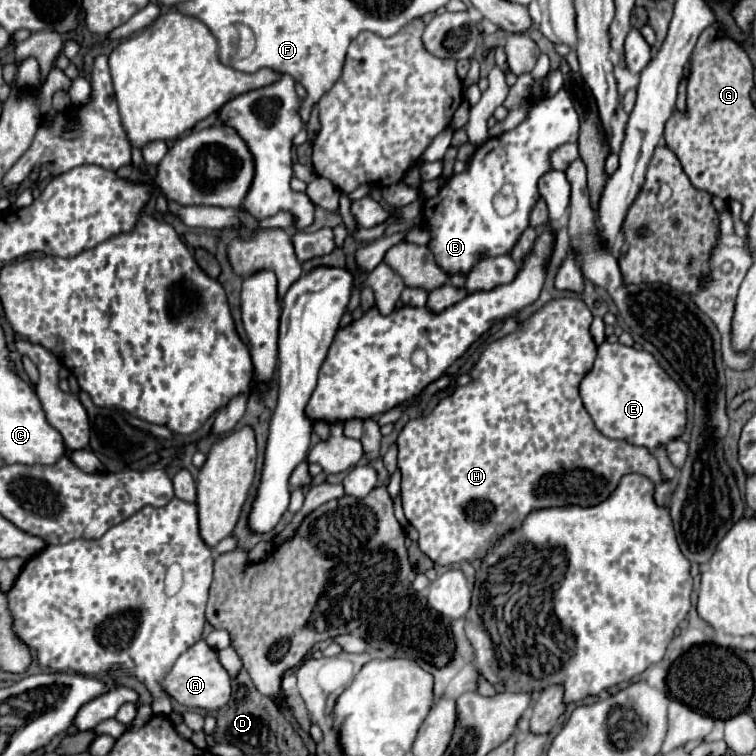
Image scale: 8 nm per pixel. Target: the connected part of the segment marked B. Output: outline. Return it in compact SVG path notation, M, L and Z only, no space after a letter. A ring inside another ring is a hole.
M565 90L553 98L539 100L525 122L515 130L507 130L497 138L489 138L483 146L471 156L467 170L455 174L439 190L437 196L425 200L425 222L429 220L431 242L429 248L435 254L437 264L445 272L463 272L467 274L471 266L479 260L479 254L487 250L491 256L507 254L515 246L521 232L529 226L529 212L539 200L537 180L551 170L549 154L565 144L575 142L579 134L579 116L573 108L573 102ZM503 184L513 184L513 208L509 214L497 212L495 196Z

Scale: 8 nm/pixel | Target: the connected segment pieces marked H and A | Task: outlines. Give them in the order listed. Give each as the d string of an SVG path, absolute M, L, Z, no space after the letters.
M561 298L561 300L547 302L539 312L535 312L531 318L521 322L515 332L511 332L509 336L505 336L497 342L491 342L485 348L479 362L471 370L473 382L469 382L467 386L457 386L453 390L453 394L447 396L445 400L441 400L439 406L429 416L411 420L401 430L395 444L397 444L397 468L401 472L403 510L405 510L407 520L411 522L411 526L419 532L421 552L427 554L435 564L453 566L453 564L459 564L461 560L465 560L465 562L483 560L487 556L487 550L491 550L491 546L495 546L495 542L499 542L499 538L503 538L503 534L509 534L511 530L519 530L519 526L523 524L523 518L527 518L527 514L531 514L531 510L543 510L543 508L555 508L555 506L597 506L599 502L605 502L615 492L615 486L619 486L619 482L625 474L643 474L643 476L651 478L651 482L655 482L655 502L663 508L669 504L673 482L665 480L661 476L657 460L645 448L631 446L623 440L611 440L611 438L603 436L595 428L591 416L587 414L587 410L583 406L577 386L579 386L581 378L591 370L593 360L597 356L597 344L589 332L591 322L593 322L593 316L591 316L589 308L585 306L585 302L579 298Z
M199 640L193 644L187 652L183 652L171 672L165 676L165 686L173 700L177 700L183 706L189 708L201 708L201 710L215 710L223 708L231 700L231 682L227 670L217 662L215 650L207 646L205 640Z

